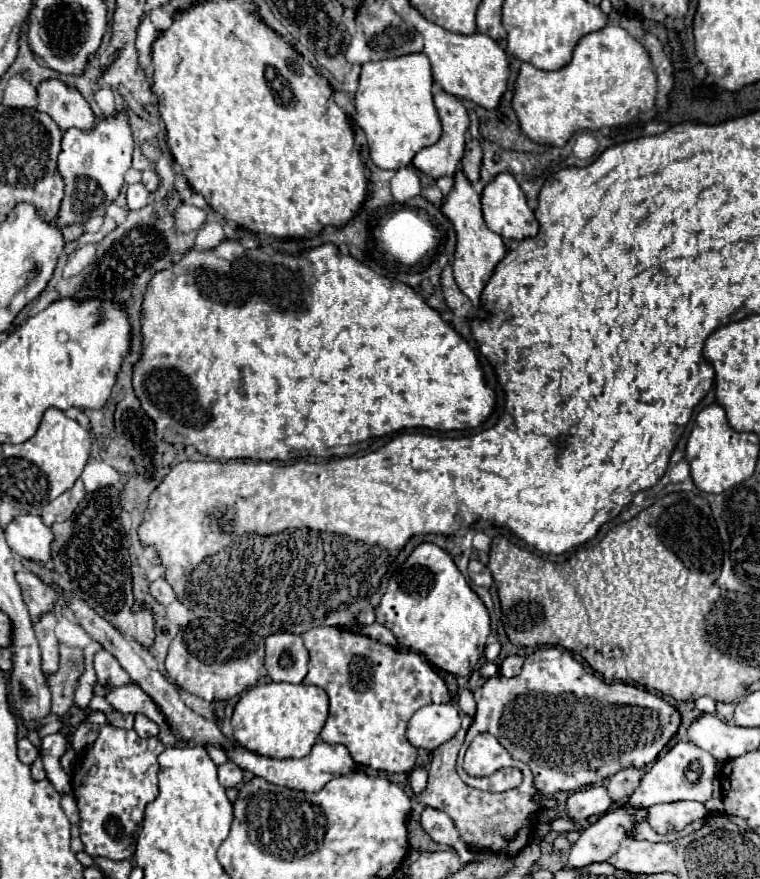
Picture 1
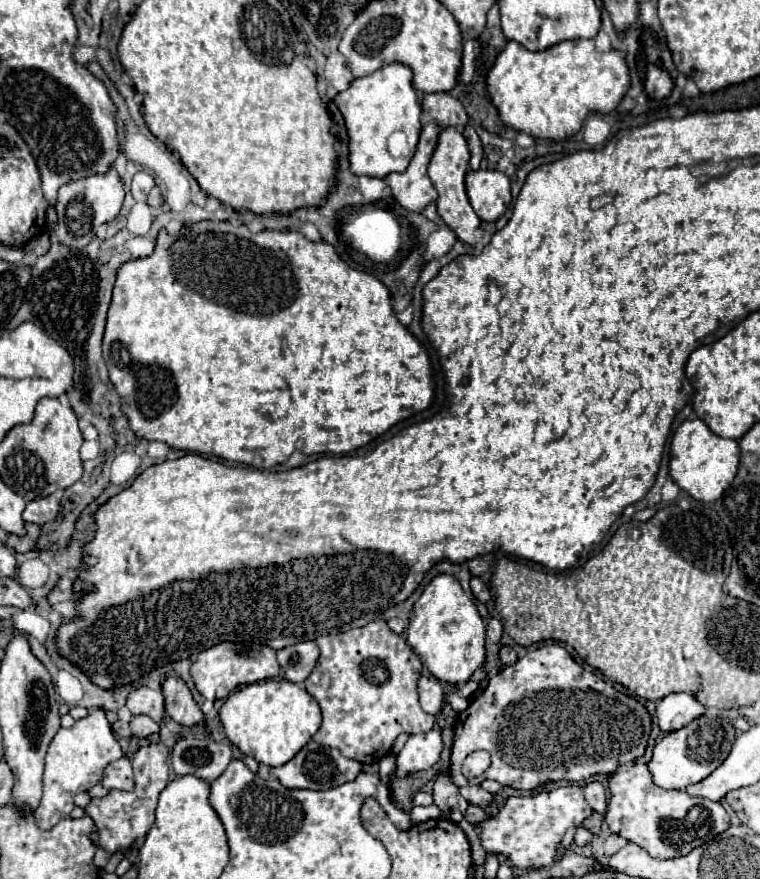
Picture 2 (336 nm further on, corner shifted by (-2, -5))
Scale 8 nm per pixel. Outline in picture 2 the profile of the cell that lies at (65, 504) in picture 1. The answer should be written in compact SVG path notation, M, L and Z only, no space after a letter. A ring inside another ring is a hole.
M48 495L42 499L30 501L22 513L22 519L36 523L36 525L44 525L58 515L58 509L60 509L60 503L58 503L56 495Z

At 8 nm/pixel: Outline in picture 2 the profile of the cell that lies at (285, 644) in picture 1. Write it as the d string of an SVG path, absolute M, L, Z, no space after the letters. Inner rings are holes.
M302 641L278 651L278 661L282 667L282 677L292 683L302 683L314 669L320 657L316 641Z

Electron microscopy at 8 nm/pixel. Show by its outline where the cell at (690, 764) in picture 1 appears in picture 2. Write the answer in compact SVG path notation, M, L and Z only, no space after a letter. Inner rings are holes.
M704 713L682 729L666 733L654 745L652 759L648 763L654 783L662 789L686 789L688 785L706 779L728 757L734 739L736 729L732 727L732 723L724 717L712 717L712 713Z

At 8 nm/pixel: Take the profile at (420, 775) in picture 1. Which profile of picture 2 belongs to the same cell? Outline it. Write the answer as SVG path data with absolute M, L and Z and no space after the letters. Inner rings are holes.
M428 731L410 735L404 749L396 755L396 771L394 777L408 777L418 771L430 769L442 751L442 737L440 731Z

